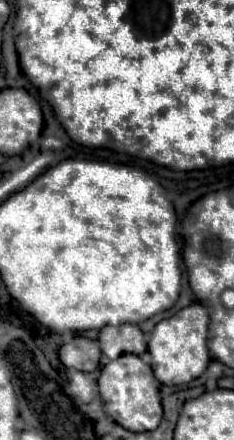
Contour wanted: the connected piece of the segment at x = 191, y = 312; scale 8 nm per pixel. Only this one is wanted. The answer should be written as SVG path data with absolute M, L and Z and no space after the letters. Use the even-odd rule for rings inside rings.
M193 303L181 309L177 315L163 319L155 325L149 337L149 353L151 353L151 369L159 383L163 385L185 385L197 379L209 365L209 349L207 349L207 327L209 313L201 303Z

